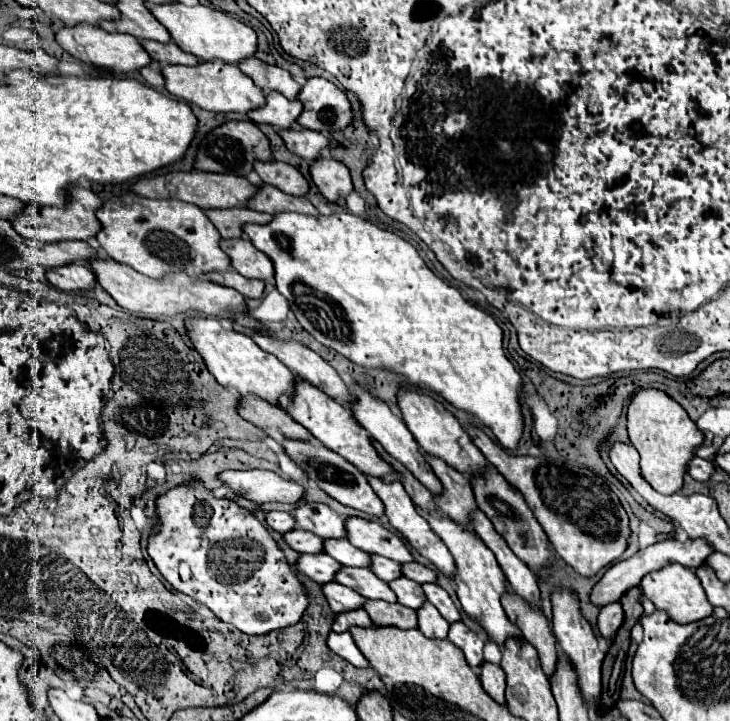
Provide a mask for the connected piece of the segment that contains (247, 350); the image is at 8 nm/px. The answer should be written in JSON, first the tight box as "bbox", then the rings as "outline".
{"bbox":[186,315,296,403],"outline":[[[186,315],[186,329],[194,343],[194,349],[202,355],[208,371],[216,377],[216,381],[224,387],[232,387],[240,393],[240,397],[256,395],[268,403],[276,403],[282,395],[292,397],[296,387],[294,373],[284,367],[274,355],[262,351],[252,337],[238,333],[234,329],[224,329],[220,325],[220,319],[216,317],[198,317],[198,315]]]}

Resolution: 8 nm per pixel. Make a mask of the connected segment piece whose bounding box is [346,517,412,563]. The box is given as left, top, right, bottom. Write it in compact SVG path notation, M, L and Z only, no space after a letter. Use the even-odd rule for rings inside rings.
M346 517L346 537L354 547L366 553L376 553L398 563L412 561L412 555L402 537L376 521L368 521L362 517Z

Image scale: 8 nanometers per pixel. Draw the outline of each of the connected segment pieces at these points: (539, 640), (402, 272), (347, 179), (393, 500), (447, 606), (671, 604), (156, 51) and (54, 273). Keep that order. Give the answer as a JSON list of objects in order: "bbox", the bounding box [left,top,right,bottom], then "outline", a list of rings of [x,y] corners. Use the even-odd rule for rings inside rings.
[{"bbox":[502,591,558,677],"outline":[[[512,591],[504,595],[502,603],[504,603],[504,611],[508,619],[516,627],[520,627],[524,639],[536,647],[544,673],[552,677],[556,671],[556,663],[558,663],[558,651],[556,651],[556,639],[548,627],[544,613],[540,609],[532,609],[530,605],[526,605]]]},{"bbox":[244,213,524,451],"outline":[[[280,213],[276,215],[268,225],[246,225],[244,227],[246,235],[250,237],[250,241],[254,243],[256,249],[264,251],[272,263],[274,263],[274,271],[276,271],[276,289],[288,299],[290,309],[294,311],[298,323],[324,347],[334,349],[336,353],[340,353],[342,357],[346,357],[348,361],[360,365],[360,367],[374,367],[374,369],[388,369],[396,375],[406,377],[406,381],[416,387],[416,389],[430,389],[434,393],[438,393],[440,397],[444,397],[452,407],[466,411],[470,415],[474,415],[476,419],[480,419],[486,427],[490,427],[490,431],[494,433],[494,437],[500,441],[500,445],[508,451],[514,451],[518,447],[518,441],[522,439],[522,431],[524,431],[524,415],[522,415],[522,403],[520,403],[520,393],[524,387],[524,381],[520,377],[520,373],[514,369],[514,365],[506,359],[504,349],[502,349],[502,329],[498,327],[498,323],[484,311],[480,311],[478,307],[474,307],[472,303],[468,303],[460,291],[456,287],[450,287],[448,283],[444,283],[440,277],[436,277],[424,263],[424,259],[418,255],[418,251],[404,241],[398,235],[392,235],[376,225],[372,225],[370,221],[356,217],[352,213],[334,213],[330,217],[310,217],[310,215],[300,215],[300,213]]]},{"bbox":[310,155,354,203],"outline":[[[330,155],[316,159],[310,167],[310,173],[320,193],[332,203],[336,203],[338,199],[346,199],[354,189],[348,167],[332,159]]]},{"bbox":[368,477,454,579],"outline":[[[368,477],[368,481],[370,481],[372,489],[376,491],[376,495],[384,501],[384,505],[386,505],[386,517],[388,517],[390,525],[406,539],[406,543],[408,543],[410,547],[414,547],[422,557],[426,557],[428,561],[432,561],[442,575],[446,575],[446,577],[452,579],[452,577],[454,577],[454,559],[452,559],[450,551],[444,547],[444,543],[440,541],[440,537],[430,529],[428,521],[416,511],[416,505],[412,503],[412,499],[410,499],[410,495],[406,493],[404,485],[402,485],[400,481],[382,483],[382,481],[376,479],[376,477]]]},{"bbox":[422,583,460,623],"outline":[[[426,583],[426,585],[422,585],[422,589],[424,589],[426,599],[440,611],[440,615],[442,615],[448,623],[454,623],[456,619],[460,619],[460,613],[458,613],[458,609],[456,609],[454,601],[450,599],[450,595],[448,595],[440,585],[436,585],[436,583]]]},{"bbox":[642,563,714,623],"outline":[[[670,563],[666,567],[662,567],[660,571],[648,573],[642,583],[642,593],[656,605],[656,609],[662,609],[668,613],[668,617],[676,623],[694,623],[700,621],[708,615],[712,615],[714,607],[708,603],[704,589],[700,587],[700,579],[696,579],[696,573],[692,569],[686,569],[678,563]]]},{"bbox":[140,41,200,65],"outline":[[[140,41],[142,43],[142,47],[150,53],[150,57],[154,59],[154,61],[160,61],[160,63],[168,63],[168,65],[198,65],[200,61],[194,57],[194,55],[190,55],[190,53],[186,53],[186,51],[182,51],[176,43],[158,43],[158,41]]]},{"bbox":[48,263,98,291],"outline":[[[72,263],[50,269],[48,281],[62,291],[92,291],[98,285],[94,273],[84,263]]]}]

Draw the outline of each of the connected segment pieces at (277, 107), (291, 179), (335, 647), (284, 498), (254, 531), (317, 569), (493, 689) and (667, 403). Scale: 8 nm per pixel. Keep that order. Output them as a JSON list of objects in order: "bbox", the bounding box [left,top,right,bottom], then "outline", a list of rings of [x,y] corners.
[{"bbox":[248,93,302,129],"outline":[[[268,93],[266,105],[262,109],[248,113],[248,117],[254,123],[268,123],[276,129],[292,129],[300,113],[302,113],[300,101],[288,101],[280,93]]]},{"bbox":[254,161,310,197],"outline":[[[266,161],[266,163],[256,163],[254,171],[258,173],[258,177],[266,183],[266,185],[274,185],[280,191],[288,193],[288,195],[298,195],[304,197],[310,193],[310,185],[308,181],[302,177],[302,173],[288,165],[288,163],[280,163],[280,161]]]},{"bbox":[328,631,368,667],"outline":[[[332,631],[328,635],[328,647],[336,655],[344,657],[346,661],[350,661],[352,665],[356,665],[356,667],[368,667],[366,657],[360,653],[360,649],[356,647],[356,643],[354,643],[354,639],[352,639],[352,635],[348,631],[346,633],[334,633]]]},{"bbox":[218,471,304,505],"outline":[[[222,471],[218,479],[228,485],[234,493],[258,505],[268,501],[296,503],[304,495],[302,485],[286,481],[272,471]]]},{"bbox":[148,483,308,635],"outline":[[[200,483],[180,485],[170,489],[156,501],[158,515],[162,519],[156,535],[150,537],[148,555],[152,557],[164,579],[178,591],[202,605],[206,605],[214,615],[248,635],[264,635],[274,629],[284,629],[300,621],[308,607],[308,599],[296,571],[284,559],[266,527],[246,509],[238,507],[228,499],[216,499]]]},{"bbox":[294,555,342,583],"outline":[[[298,555],[294,569],[310,579],[314,579],[316,583],[328,583],[334,581],[334,573],[340,569],[342,565],[336,563],[330,555]]]},{"bbox":[478,661,506,705],"outline":[[[484,661],[480,665],[480,675],[478,675],[480,683],[482,683],[482,689],[498,703],[504,705],[504,685],[506,685],[506,677],[504,677],[504,671],[500,665],[494,665],[494,663],[488,663]]]},{"bbox":[628,389,704,495],"outline":[[[640,389],[628,407],[628,435],[640,453],[644,479],[664,495],[680,491],[688,471],[688,459],[692,459],[694,449],[704,443],[704,433],[696,427],[686,409],[660,389]]]}]

